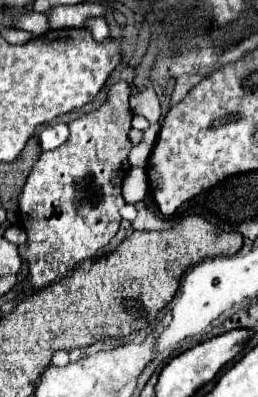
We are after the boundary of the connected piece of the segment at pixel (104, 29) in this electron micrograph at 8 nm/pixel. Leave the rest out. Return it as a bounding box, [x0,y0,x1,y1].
[84,18,110,40]

